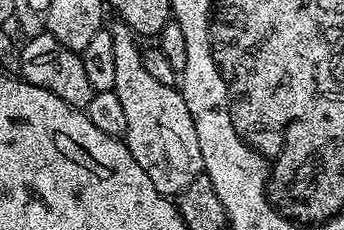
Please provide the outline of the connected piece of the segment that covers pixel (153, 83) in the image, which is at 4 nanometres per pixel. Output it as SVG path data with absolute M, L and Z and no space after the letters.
M123 22L111 25L110 31L114 42L114 90L126 113L126 143L130 154L134 154L134 162L146 170L146 178L154 182L154 190L169 198L179 197L180 192L186 190L186 186L190 186L190 182L194 182L194 178L204 171L202 146L198 146L198 130L194 130L194 118L190 118L190 110L179 87L162 86L162 82L147 73L141 45L136 45L138 40L133 32Z

